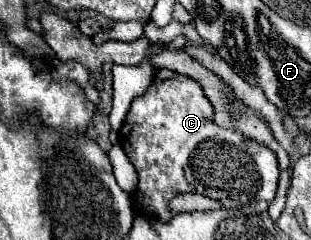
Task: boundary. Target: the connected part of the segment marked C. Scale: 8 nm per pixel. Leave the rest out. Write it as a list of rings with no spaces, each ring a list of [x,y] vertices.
[[[166,68],[156,70],[154,82],[148,88],[148,92],[132,100],[126,120],[118,130],[118,142],[138,172],[140,182],[134,196],[142,214],[154,216],[158,220],[170,220],[172,212],[168,210],[168,202],[178,192],[210,194],[210,198],[216,198],[216,200],[232,198],[244,204],[256,202],[256,200],[266,200],[266,202],[274,200],[276,186],[278,186],[276,154],[264,144],[258,144],[256,140],[246,138],[242,132],[234,128],[218,126],[212,118],[214,118],[214,108],[206,98],[202,86],[188,76],[182,76]]]

